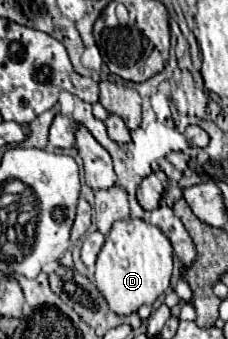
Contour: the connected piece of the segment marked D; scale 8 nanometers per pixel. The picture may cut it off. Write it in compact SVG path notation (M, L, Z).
M144 219L116 221L96 261L96 285L116 315L132 315L142 305L152 305L170 287L172 245L156 225Z

